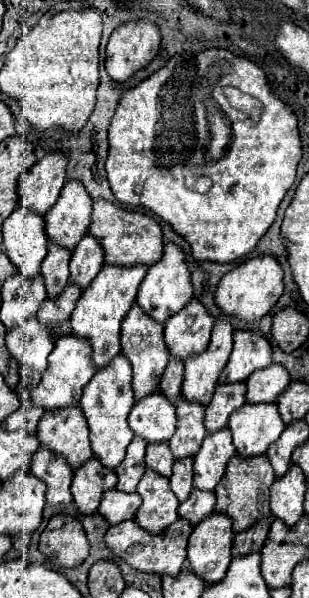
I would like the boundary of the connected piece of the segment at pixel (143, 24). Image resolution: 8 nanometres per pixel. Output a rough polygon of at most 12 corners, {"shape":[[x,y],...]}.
{"shape":[[150,21],[120,25],[104,67],[124,83],[158,53],[160,33]]}

